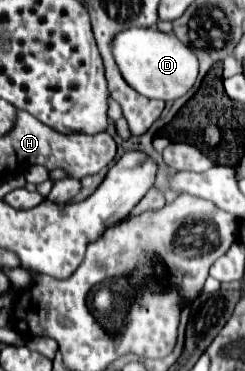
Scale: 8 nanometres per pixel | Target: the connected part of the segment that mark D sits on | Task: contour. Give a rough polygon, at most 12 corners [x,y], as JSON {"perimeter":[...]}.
{"perimeter":[[127,28],[115,64],[145,98],[173,102],[197,58],[173,34]]}

